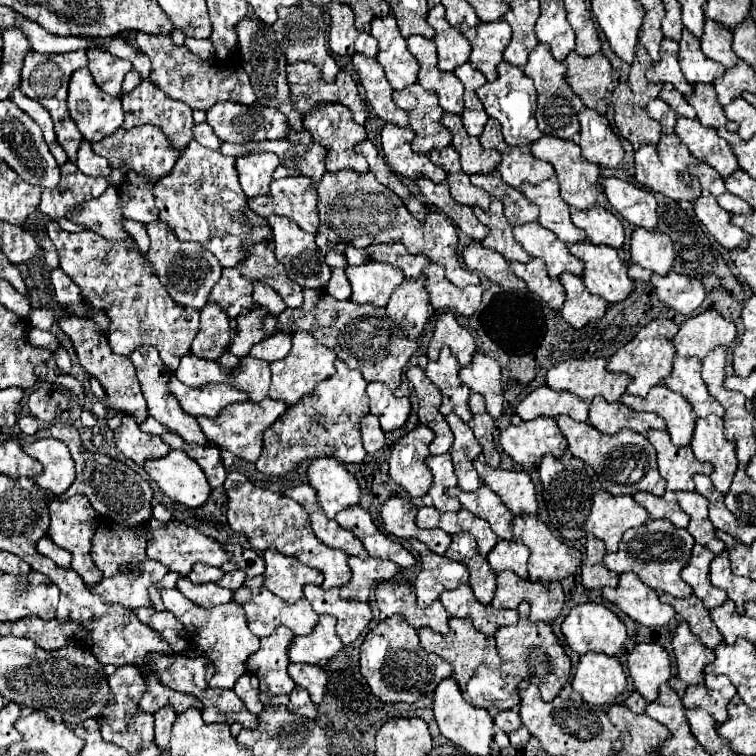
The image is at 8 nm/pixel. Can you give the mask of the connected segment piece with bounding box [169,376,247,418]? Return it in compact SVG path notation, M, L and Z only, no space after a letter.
M171 376L169 382L171 392L177 396L179 404L183 404L185 412L189 412L191 416L217 416L225 406L233 404L233 402L243 402L247 400L245 390L241 388L227 388L225 386L225 394L213 394L213 384L205 384L205 388L191 388L185 386L183 382L179 382L175 376Z

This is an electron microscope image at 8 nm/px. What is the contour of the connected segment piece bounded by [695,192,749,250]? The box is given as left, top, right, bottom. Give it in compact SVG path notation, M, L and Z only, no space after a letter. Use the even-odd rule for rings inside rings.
M707 192L695 202L695 214L697 218L707 226L707 230L715 236L715 240L727 248L727 250L745 250L749 244L749 234L745 234L741 228L731 224L731 214L723 210L713 196Z

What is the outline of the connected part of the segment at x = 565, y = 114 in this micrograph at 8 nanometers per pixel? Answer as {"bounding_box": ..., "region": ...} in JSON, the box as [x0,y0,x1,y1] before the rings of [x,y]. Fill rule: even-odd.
{"bounding_box":[525,44,585,140],"region":[[[539,44],[531,54],[529,54],[529,62],[525,66],[525,74],[533,78],[535,88],[537,88],[537,124],[539,130],[543,134],[551,134],[563,140],[573,140],[575,134],[579,134],[581,126],[577,120],[577,114],[585,108],[583,102],[579,100],[579,96],[571,90],[571,86],[567,84],[567,68],[563,62],[557,62],[551,56],[551,50],[547,44]]]}

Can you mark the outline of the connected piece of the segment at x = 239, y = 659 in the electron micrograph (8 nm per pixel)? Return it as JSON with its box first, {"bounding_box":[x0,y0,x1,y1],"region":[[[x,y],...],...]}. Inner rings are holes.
{"bounding_box":[161,588,259,688],"region":[[[177,588],[161,590],[165,608],[173,612],[187,632],[195,634],[195,644],[205,650],[205,656],[215,664],[217,678],[211,678],[211,688],[233,688],[235,682],[247,672],[247,658],[259,650],[259,638],[247,628],[245,610],[233,602],[215,608],[203,608],[189,602]]]}

